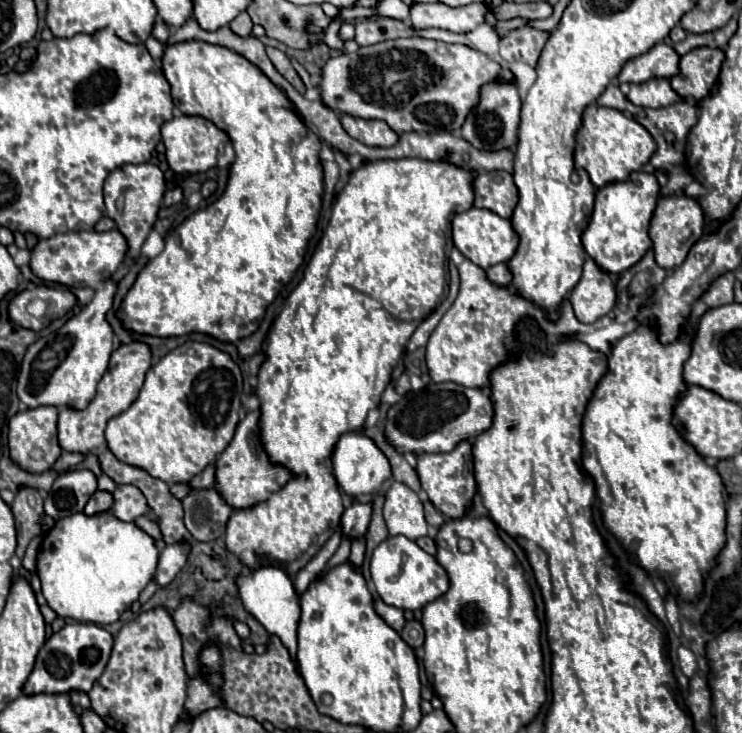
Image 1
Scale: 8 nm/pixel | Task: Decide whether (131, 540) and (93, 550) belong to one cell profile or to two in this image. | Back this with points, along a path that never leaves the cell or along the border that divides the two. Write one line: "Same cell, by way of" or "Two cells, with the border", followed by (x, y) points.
Same cell, by way of (112, 549)

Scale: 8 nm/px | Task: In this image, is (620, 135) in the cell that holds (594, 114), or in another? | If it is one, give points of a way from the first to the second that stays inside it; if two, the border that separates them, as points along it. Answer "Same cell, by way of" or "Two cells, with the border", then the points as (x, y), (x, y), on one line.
Same cell, by way of (590, 122), (594, 132)

